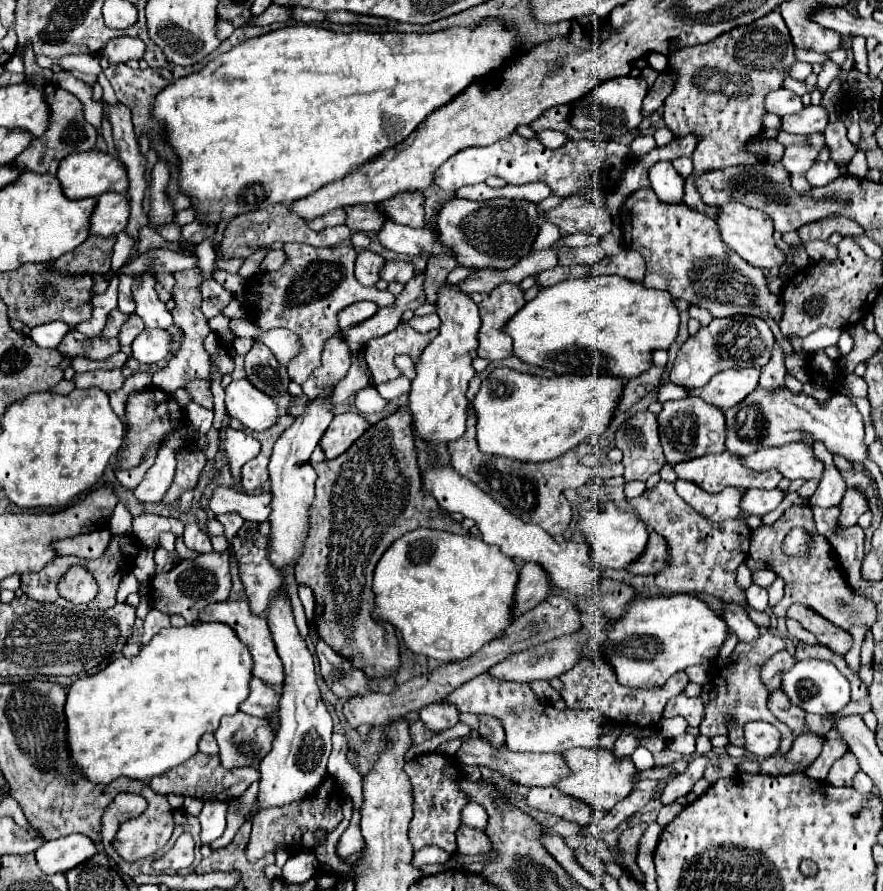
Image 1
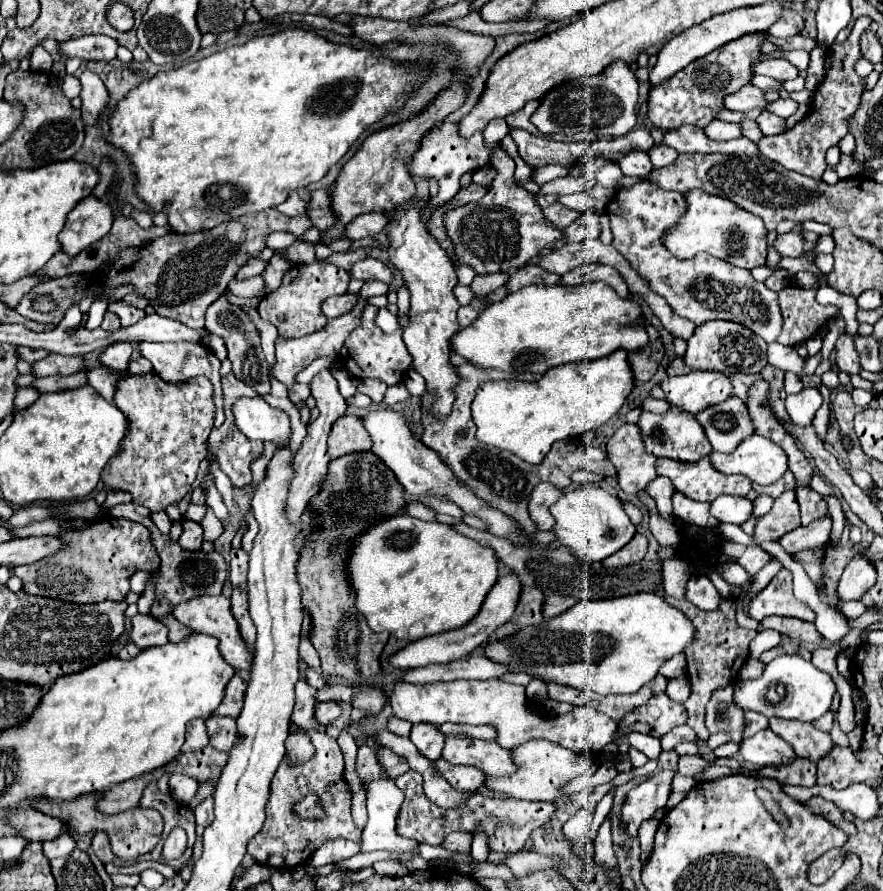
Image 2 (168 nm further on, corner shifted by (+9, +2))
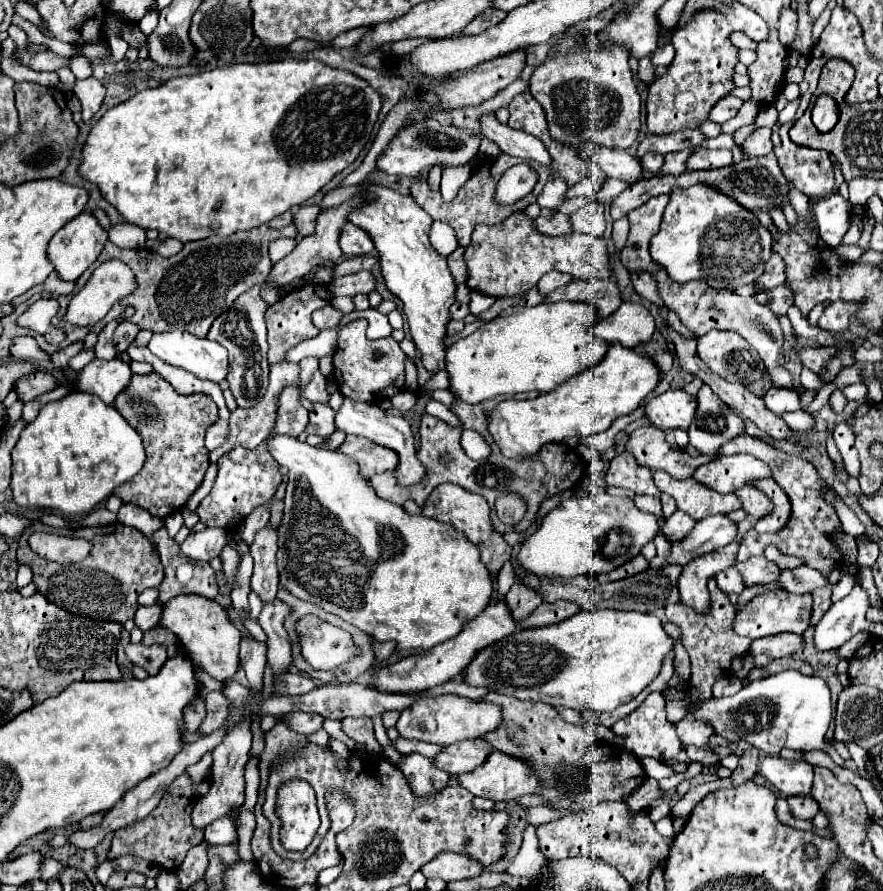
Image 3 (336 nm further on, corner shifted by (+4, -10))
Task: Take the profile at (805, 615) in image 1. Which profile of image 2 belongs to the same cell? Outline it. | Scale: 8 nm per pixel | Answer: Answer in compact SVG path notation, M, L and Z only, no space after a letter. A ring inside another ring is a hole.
M769 616L769 618L761 620L757 632L767 630L767 628L771 628L783 636L789 636L793 640L799 640L803 644L823 642L823 636L817 632L813 622L805 622L805 620L797 620L797 618L785 618L785 616Z

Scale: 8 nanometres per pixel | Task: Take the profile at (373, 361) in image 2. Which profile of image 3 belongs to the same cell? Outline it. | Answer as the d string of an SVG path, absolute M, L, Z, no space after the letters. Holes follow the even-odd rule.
M360 318L346 324L340 330L338 350L334 354L334 376L338 380L342 396L362 402L376 402L382 398L392 398L398 392L404 392L406 354L400 350L398 342L392 336L382 340L368 340L366 328L368 320Z

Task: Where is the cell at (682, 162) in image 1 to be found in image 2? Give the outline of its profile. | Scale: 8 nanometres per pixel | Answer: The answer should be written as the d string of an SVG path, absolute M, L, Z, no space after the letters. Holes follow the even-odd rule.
M659 144L659 146L653 146L649 152L649 158L651 158L651 164L655 166L655 168L663 168L663 166L669 166L669 164L673 164L675 162L675 158L679 156L677 152L673 152L673 148L665 148L663 144Z

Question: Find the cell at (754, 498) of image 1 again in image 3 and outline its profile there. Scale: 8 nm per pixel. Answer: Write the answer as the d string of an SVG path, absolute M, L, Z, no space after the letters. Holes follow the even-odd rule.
M726 514L708 516L700 522L696 522L690 536L686 536L680 544L672 544L670 564L684 566L694 556L718 550L720 546L732 542L736 538L736 534L738 534L738 526Z

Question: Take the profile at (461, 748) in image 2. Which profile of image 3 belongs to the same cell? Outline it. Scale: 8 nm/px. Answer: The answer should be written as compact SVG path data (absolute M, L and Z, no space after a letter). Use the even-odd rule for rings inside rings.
M462 740L458 744L446 746L434 758L434 764L452 776L458 776L458 774L474 772L486 760L488 760L488 752L484 752L484 740Z

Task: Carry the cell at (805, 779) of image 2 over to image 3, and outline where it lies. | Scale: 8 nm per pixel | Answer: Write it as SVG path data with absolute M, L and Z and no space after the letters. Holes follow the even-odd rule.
M812 794L788 796L788 804L790 804L790 810L796 818L814 818L816 812L820 810L820 806Z

